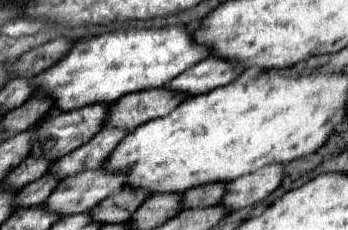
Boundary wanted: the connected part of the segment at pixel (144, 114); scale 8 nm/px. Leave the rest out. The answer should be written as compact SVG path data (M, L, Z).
M153 88L143 92L133 92L111 104L111 116L107 116L107 126L119 126L127 130L135 130L137 126L167 116L175 110L187 94L175 92L169 88Z

